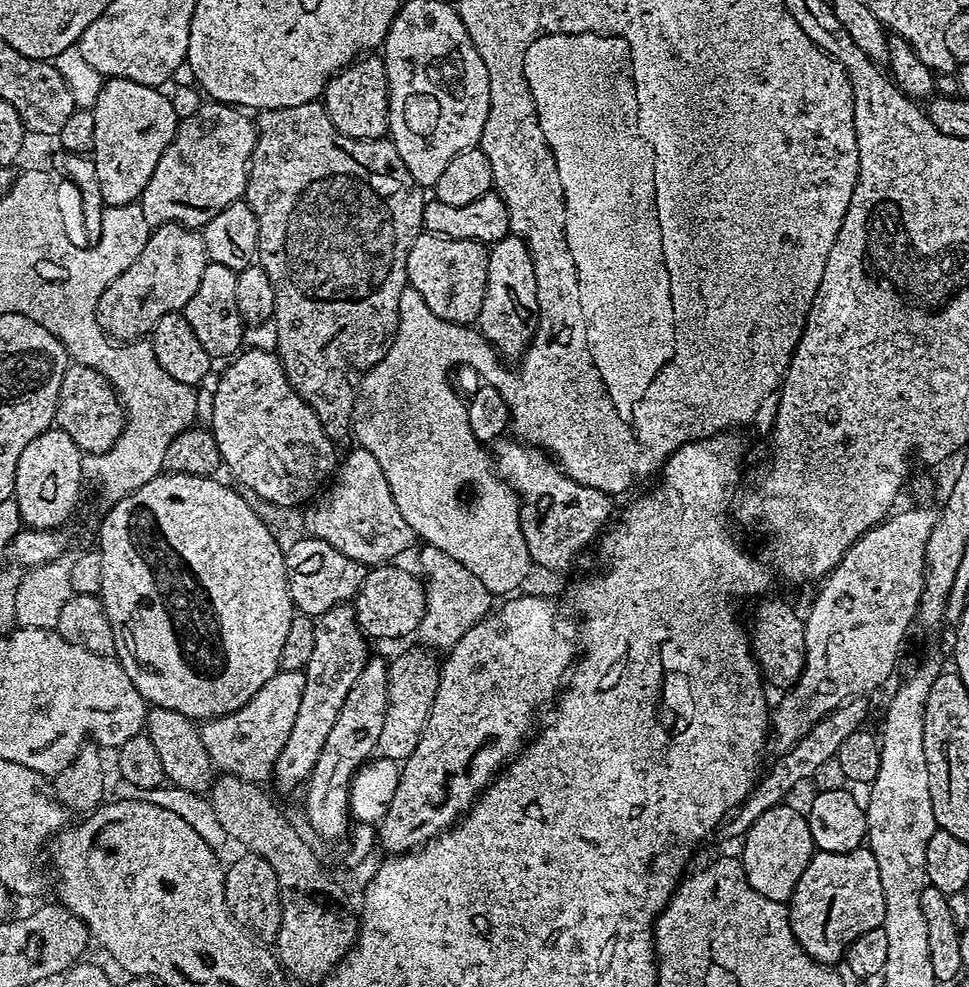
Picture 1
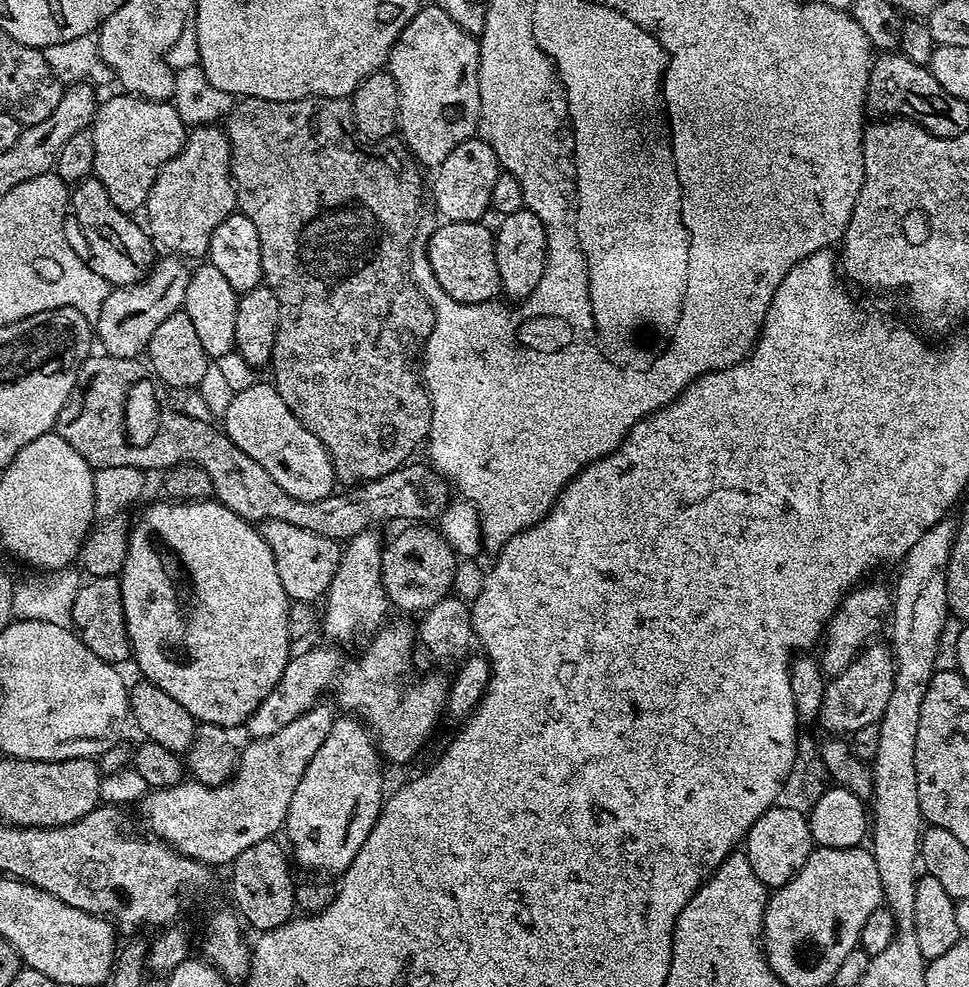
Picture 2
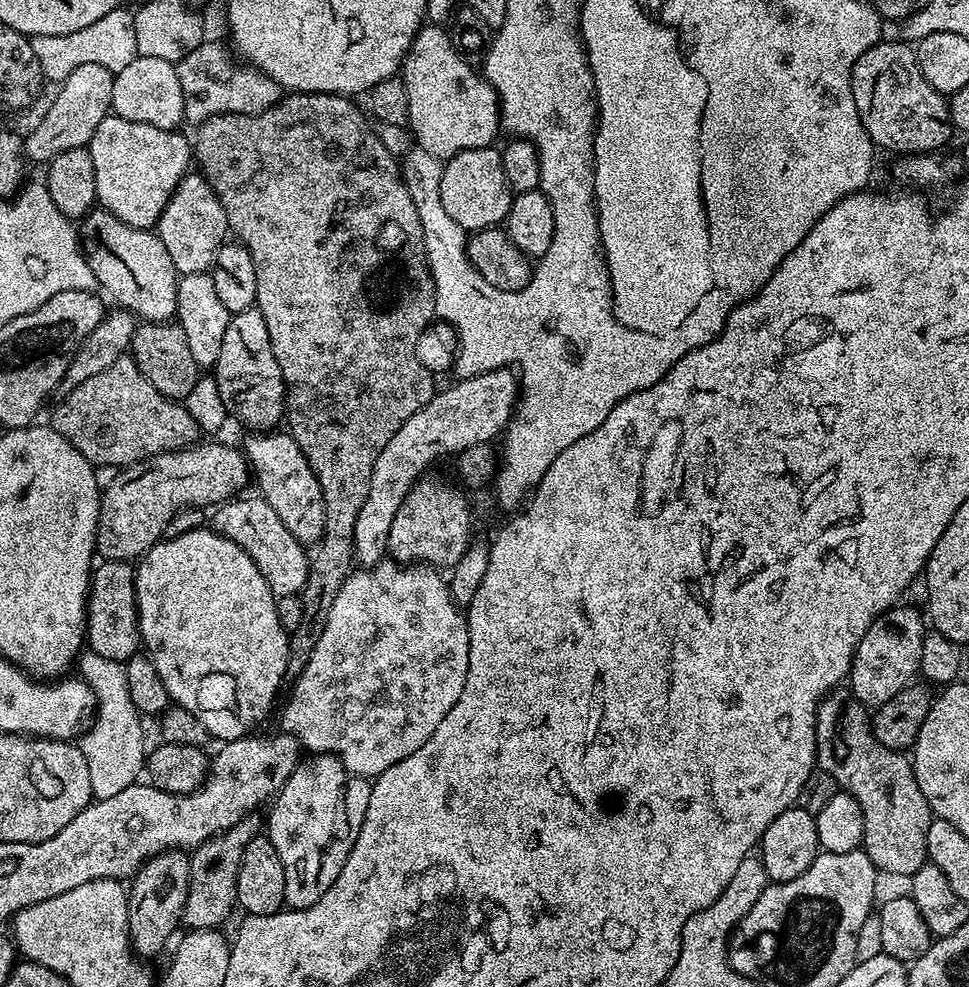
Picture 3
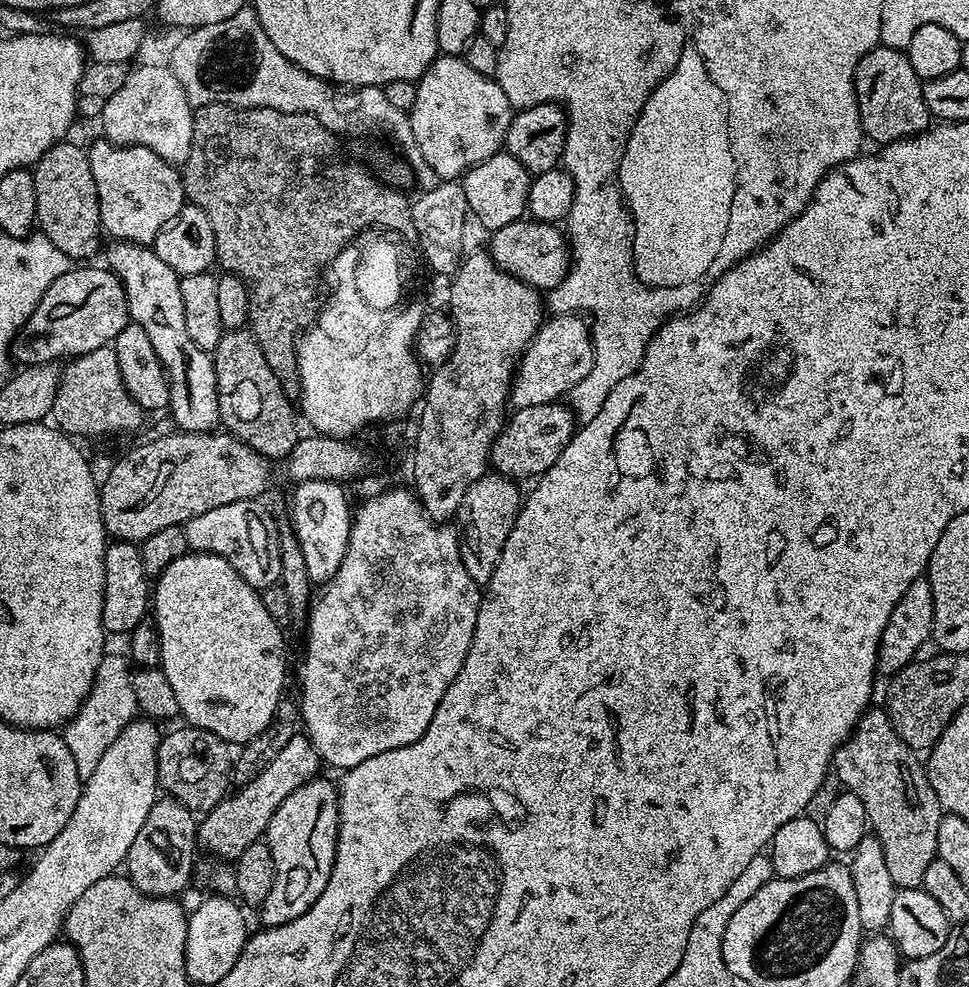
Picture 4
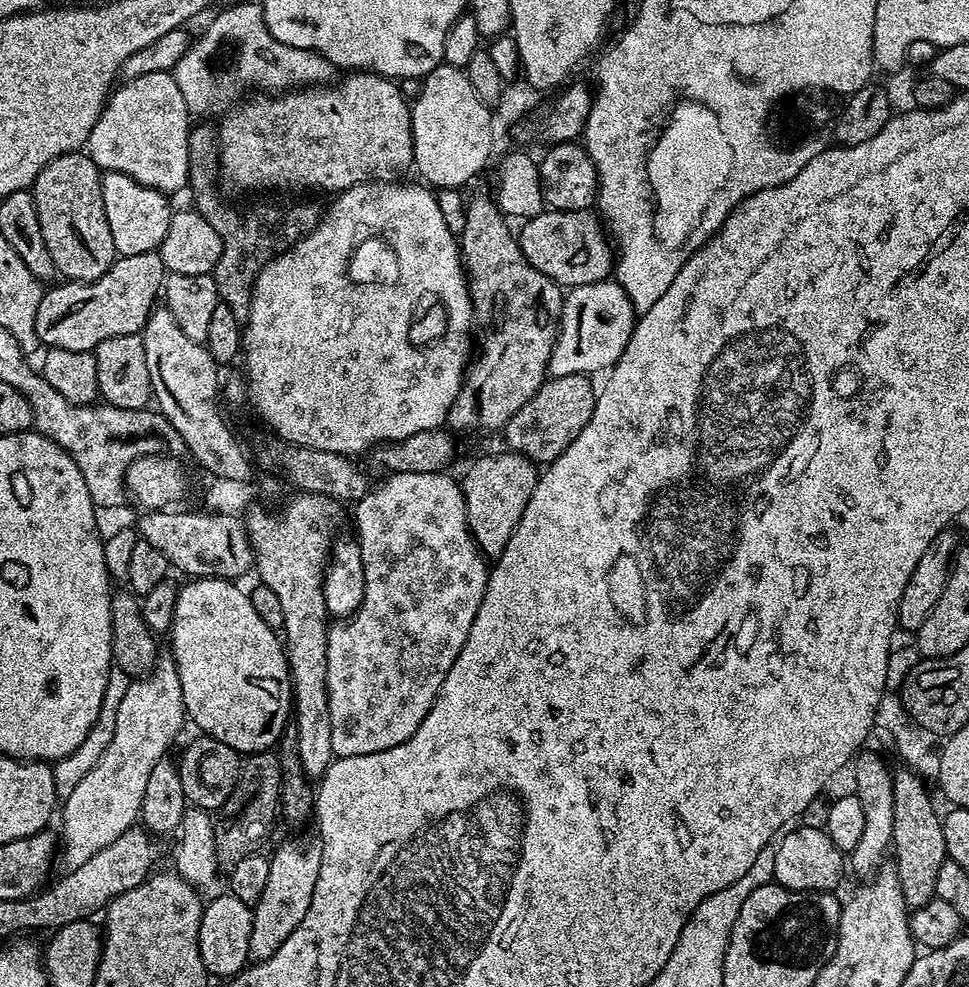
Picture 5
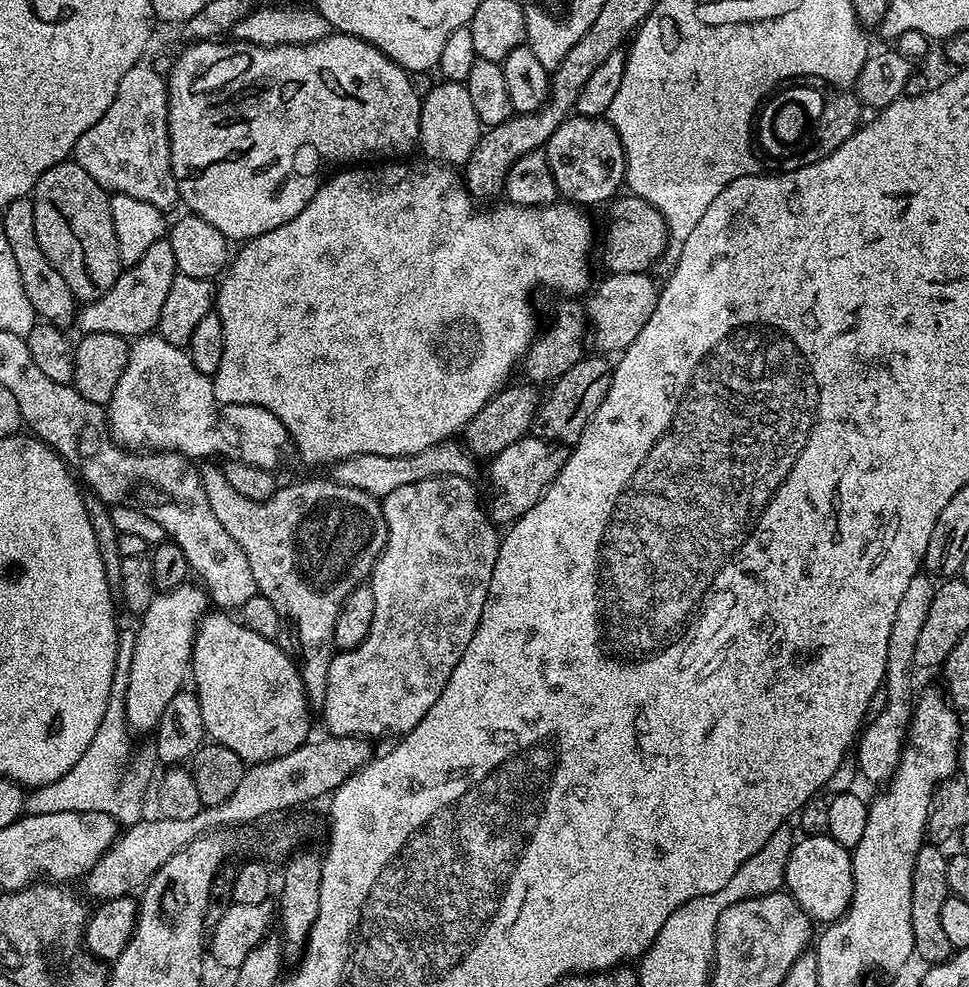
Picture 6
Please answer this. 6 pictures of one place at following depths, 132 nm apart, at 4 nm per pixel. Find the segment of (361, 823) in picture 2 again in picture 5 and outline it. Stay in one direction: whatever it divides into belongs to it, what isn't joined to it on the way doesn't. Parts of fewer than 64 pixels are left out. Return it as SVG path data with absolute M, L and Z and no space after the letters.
M304 836L301 840L288 840L285 844L280 844L276 848L276 853L270 856L270 879L266 882L266 890L262 890L262 898L258 898L258 902L252 908L252 929L250 930L250 950L248 951L249 961L268 960L274 954L274 950L278 950L278 946L282 946L282 942L286 942L286 938L290 938L290 934L294 934L294 930L302 922L302 918L306 918L306 910L310 910L310 902L314 894L314 886L318 882L318 870L322 866L322 844L319 839Z

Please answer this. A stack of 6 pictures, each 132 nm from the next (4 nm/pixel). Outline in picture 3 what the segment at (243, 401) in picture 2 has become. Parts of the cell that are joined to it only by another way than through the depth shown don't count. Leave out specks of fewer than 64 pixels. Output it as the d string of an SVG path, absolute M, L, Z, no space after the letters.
M264 430L259 434L252 434L245 444L242 444L243 451L246 453L251 467L254 469L254 480L260 483L259 491L264 500L274 506L274 514L282 518L282 522L294 538L298 538L300 543L305 546L312 546L324 535L324 495L322 486L312 465L309 464L304 451L298 446L291 434L284 430Z

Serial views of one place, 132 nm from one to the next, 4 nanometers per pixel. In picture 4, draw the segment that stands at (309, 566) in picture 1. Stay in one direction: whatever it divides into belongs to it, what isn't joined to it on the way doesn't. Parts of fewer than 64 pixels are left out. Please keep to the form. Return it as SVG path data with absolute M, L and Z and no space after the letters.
M259 499L230 502L226 506L206 510L206 514L198 514L198 518L190 518L183 525L191 551L226 558L250 587L257 590L279 584L282 574L278 521L260 503Z

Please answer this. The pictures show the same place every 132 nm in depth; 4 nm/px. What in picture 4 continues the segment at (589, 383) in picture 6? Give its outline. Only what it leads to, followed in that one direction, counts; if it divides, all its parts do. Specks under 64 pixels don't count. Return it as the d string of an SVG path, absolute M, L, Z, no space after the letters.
M553 402L542 406L526 406L515 409L496 436L490 453L490 464L499 475L523 482L527 476L539 478L562 454L562 450L577 431L578 421L569 405Z

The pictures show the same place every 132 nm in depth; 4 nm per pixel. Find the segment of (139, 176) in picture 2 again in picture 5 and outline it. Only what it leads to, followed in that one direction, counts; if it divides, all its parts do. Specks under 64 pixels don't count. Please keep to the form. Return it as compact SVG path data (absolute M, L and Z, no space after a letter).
M117 172L103 173L100 185L102 206L106 206L106 223L110 225L110 234L114 237L117 257L157 251L162 238L166 238L166 230L170 227L170 218L174 211L173 205L168 205L169 197Z

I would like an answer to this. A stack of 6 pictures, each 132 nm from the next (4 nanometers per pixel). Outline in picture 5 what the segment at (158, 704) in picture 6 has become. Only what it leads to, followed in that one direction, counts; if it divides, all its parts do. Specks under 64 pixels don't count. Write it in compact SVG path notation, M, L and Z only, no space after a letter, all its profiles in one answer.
M164 654L157 659L153 668L144 676L133 679L128 685L126 695L118 706L118 719L114 722L114 738L110 746L106 746L102 758L98 758L98 766L78 782L78 786L62 800L62 816L64 812L64 840L62 836L62 860L65 869L71 870L90 862L94 854L106 850L116 838L122 838L126 830L130 830L141 819L143 794L150 772L160 760L169 755L168 747L176 740L180 727L186 724L184 699L182 698L182 682L178 678L176 662L171 655Z

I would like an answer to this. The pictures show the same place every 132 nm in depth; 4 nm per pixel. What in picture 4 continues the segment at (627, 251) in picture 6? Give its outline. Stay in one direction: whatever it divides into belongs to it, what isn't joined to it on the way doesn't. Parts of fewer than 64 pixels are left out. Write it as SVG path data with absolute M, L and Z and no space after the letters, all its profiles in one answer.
M521 218L502 226L491 233L492 260L503 272L517 276L532 288L551 290L563 282L570 267L570 249L563 231L556 224L547 224L545 220Z

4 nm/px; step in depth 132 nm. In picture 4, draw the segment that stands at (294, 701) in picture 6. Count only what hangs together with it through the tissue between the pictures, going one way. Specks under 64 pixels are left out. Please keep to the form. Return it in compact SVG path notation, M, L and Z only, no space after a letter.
M189 551L188 555L170 562L170 566L166 566L166 570L154 580L154 623L162 638L160 668L169 679L179 711L189 725L212 731L232 746L245 744L270 726L276 717L278 702L285 695L286 636L281 625L266 614L260 592L250 587L229 560Z

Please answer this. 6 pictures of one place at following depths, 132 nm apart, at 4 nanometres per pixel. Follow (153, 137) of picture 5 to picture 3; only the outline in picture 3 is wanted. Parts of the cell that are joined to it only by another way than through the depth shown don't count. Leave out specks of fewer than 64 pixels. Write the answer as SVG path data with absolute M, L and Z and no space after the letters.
M138 56L130 62L121 72L115 73L114 98L112 99L112 112L115 115L126 118L130 122L146 122L150 126L158 126L162 130L176 130L185 123L183 94L178 74L177 65L170 62L162 62L162 58L146 58Z

